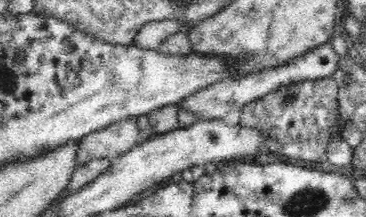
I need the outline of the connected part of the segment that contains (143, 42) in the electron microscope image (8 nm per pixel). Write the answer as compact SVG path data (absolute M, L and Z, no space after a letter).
M155 20L146 23L140 27L137 35L134 37L134 43L140 48L146 50L157 50L158 47L173 33L186 32L191 29L185 24L179 24L177 20Z

